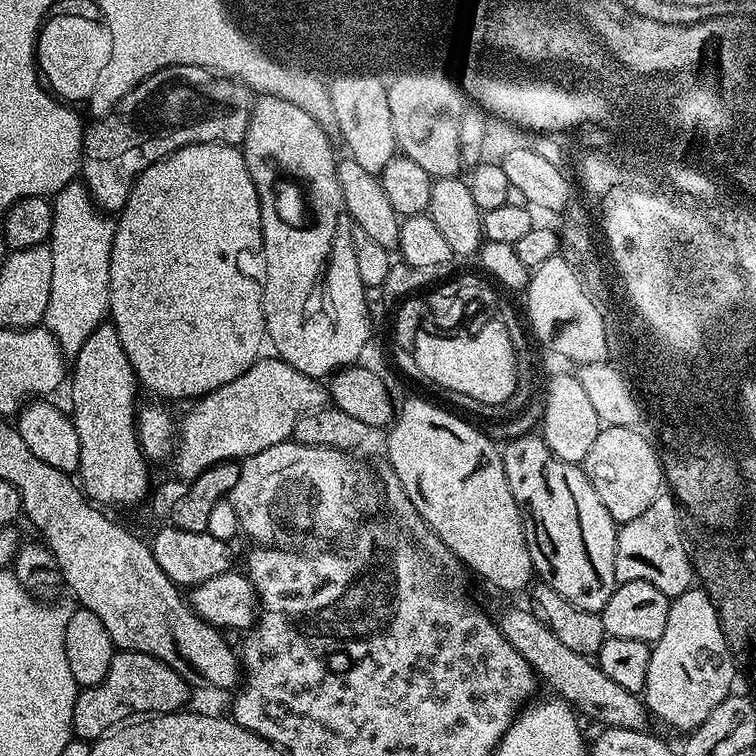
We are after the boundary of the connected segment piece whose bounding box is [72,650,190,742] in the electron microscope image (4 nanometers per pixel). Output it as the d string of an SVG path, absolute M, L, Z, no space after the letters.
M117 651L110 662L110 670L106 670L106 678L77 695L72 731L79 739L95 742L137 714L181 711L187 705L184 703L188 700L188 691L188 681L181 678L170 666L166 666L166 662L150 654Z

